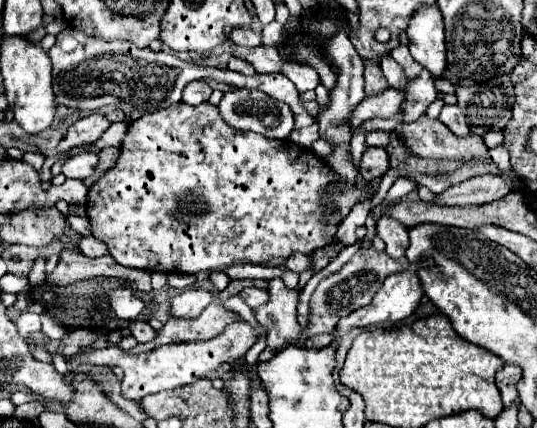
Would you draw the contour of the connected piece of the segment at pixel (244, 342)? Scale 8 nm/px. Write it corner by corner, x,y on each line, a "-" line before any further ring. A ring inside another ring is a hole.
236,321
222,335
218,335
212,341
198,341
198,343
182,343
182,345
164,345
154,351
142,353
142,355
126,355
120,347
106,347
100,351
92,353
77,354
74,361
70,363
71,369
76,369
80,363
92,363
95,365
107,365
110,367
122,367
124,379
122,379
122,397
140,401
146,395
166,391
166,389
176,389
188,383
194,383
202,379
204,375
208,377
214,373
220,365
230,363
234,359
240,359
248,353
248,349
260,339
266,337
266,327
252,327
246,321

